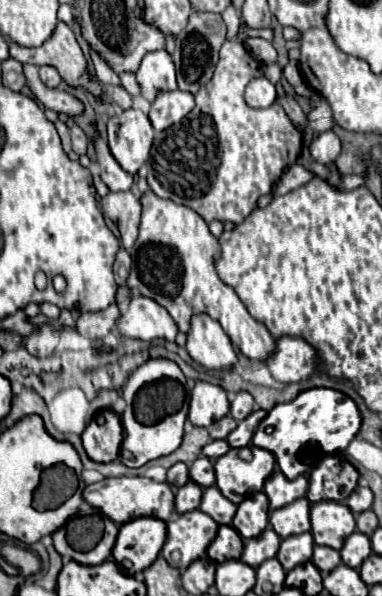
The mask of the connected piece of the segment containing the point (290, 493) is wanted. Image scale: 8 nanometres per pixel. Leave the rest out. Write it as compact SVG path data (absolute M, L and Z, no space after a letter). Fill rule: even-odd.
M275 471L269 477L269 481L265 481L263 491L269 497L271 509L279 509L279 507L293 503L295 499L299 499L307 493L307 477L301 475L293 481L289 481L281 471Z

